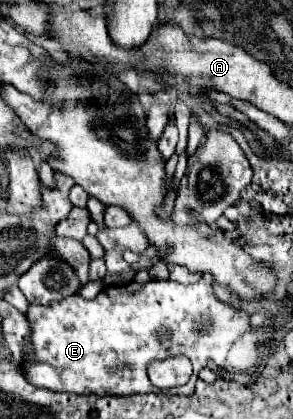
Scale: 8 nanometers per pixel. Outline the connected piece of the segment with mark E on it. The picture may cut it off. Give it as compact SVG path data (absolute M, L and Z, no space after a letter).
M149 280L147 284L117 284L103 288L95 300L85 300L77 294L51 304L51 306L31 306L27 314L31 322L31 344L33 354L25 356L25 376L31 384L39 388L49 388L55 392L75 392L75 394L113 394L113 396L129 396L129 394L145 394L145 392L163 392L153 386L147 376L147 366L151 360L163 360L169 356L183 354L193 362L193 376L187 384L179 388L171 388L171 394L193 394L197 374L201 368L209 368L213 372L247 372L255 374L259 364L267 358L267 342L273 340L273 334L265 334L273 326L271 320L265 320L263 328L253 326L249 314L241 308L223 304L215 294L213 286L205 280L197 284L179 284L173 280Z

